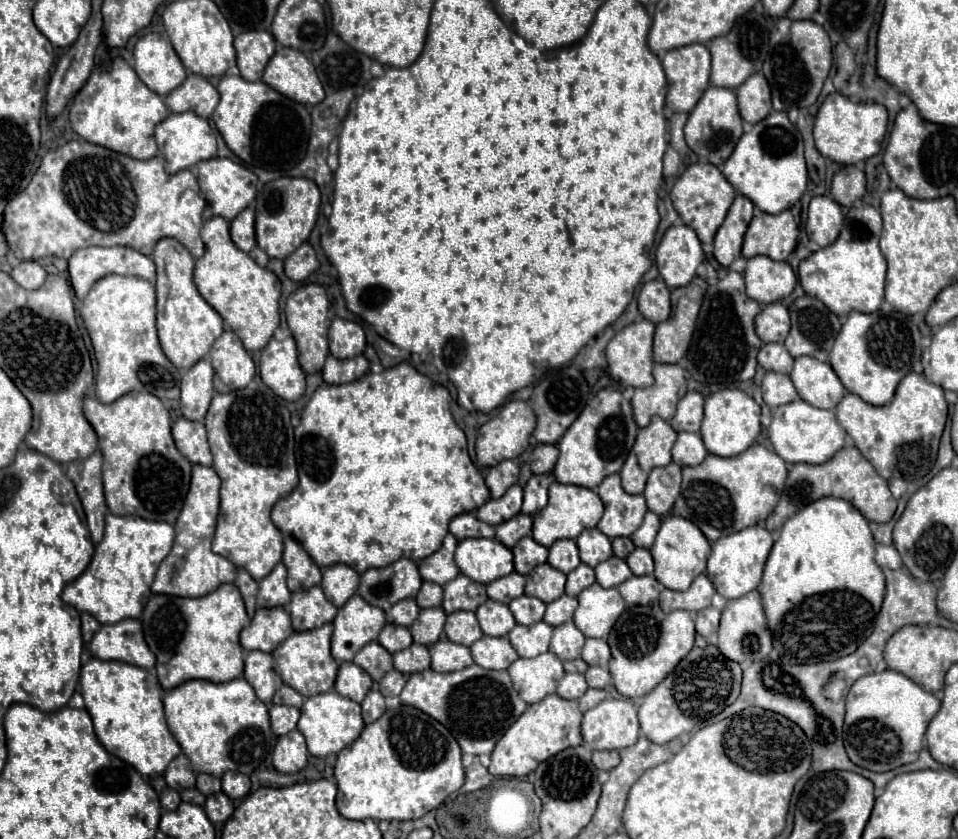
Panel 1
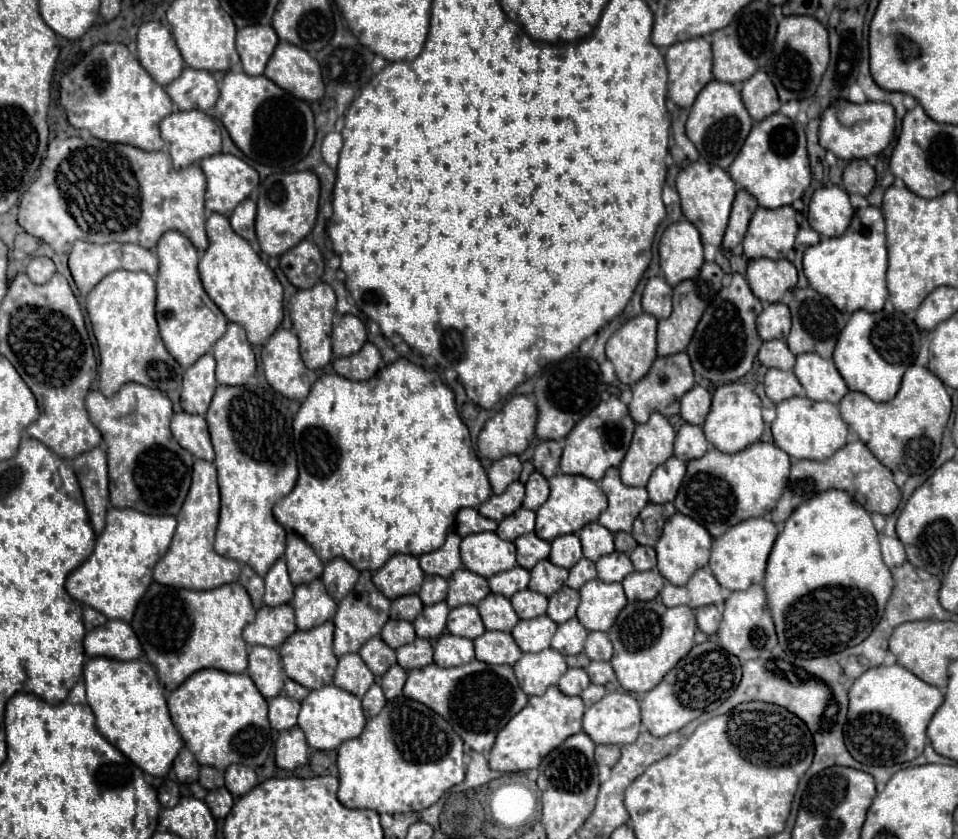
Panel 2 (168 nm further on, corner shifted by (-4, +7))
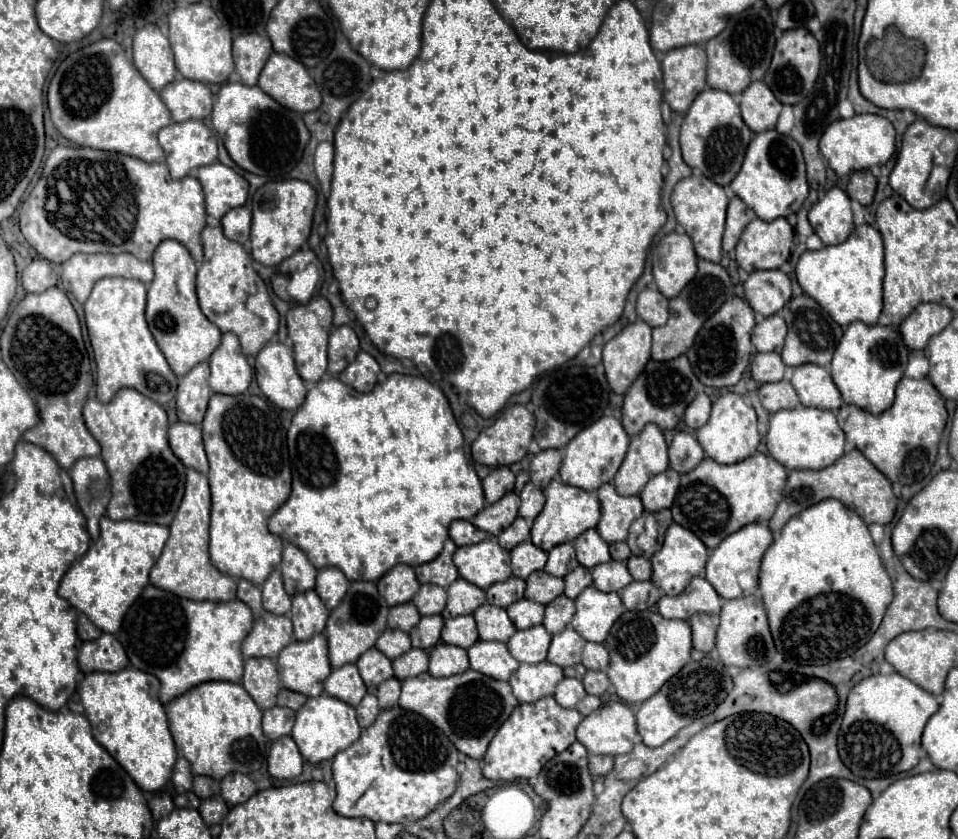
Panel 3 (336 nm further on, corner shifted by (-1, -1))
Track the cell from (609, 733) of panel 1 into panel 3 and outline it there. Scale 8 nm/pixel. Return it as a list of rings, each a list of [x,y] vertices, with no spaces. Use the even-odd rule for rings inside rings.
[[[611,701],[587,715],[577,727],[577,741],[595,755],[621,755],[633,749],[635,713],[627,703]]]

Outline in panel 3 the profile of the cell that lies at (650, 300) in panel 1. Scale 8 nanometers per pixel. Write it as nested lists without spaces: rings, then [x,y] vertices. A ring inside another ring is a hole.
[[[645,287],[637,297],[637,317],[649,323],[651,327],[667,323],[669,299],[661,295],[655,287]]]

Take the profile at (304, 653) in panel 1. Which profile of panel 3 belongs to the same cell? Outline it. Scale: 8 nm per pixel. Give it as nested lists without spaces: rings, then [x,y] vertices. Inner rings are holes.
[[[317,633],[307,641],[291,641],[279,653],[277,667],[281,685],[285,689],[303,693],[307,697],[319,697],[323,693],[323,683],[331,673],[327,637]]]

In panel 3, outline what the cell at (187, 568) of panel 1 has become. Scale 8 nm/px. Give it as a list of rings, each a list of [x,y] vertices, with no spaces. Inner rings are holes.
[[[189,469],[185,497],[171,523],[171,535],[165,543],[161,557],[151,569],[151,583],[163,591],[175,593],[193,601],[231,601],[235,599],[237,581],[223,575],[211,565],[209,559],[209,517],[211,517],[211,493],[209,481],[203,473]]]

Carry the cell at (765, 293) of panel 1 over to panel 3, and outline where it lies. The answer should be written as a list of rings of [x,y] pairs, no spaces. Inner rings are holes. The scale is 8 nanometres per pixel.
[[[779,269],[753,271],[743,287],[749,305],[763,317],[779,313],[781,307],[791,299],[791,279]]]

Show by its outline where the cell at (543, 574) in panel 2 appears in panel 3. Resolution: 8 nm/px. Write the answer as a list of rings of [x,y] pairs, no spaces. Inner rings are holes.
[[[535,571],[533,575],[527,577],[525,597],[531,601],[547,605],[561,593],[563,593],[563,579],[559,579],[559,577],[547,575],[545,571]]]

